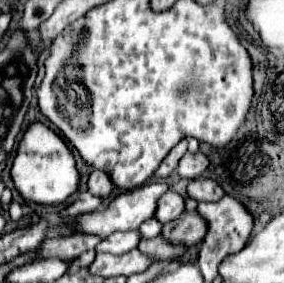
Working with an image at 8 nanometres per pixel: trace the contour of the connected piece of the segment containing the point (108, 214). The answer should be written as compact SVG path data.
M151 182L151 184L139 186L139 188L131 190L131 192L125 192L121 196L117 196L111 204L107 204L105 208L101 208L97 212L79 214L79 216L59 216L57 224L69 224L75 234L95 234L99 238L107 238L113 232L137 230L141 226L141 222L145 222L147 218L151 218L151 214L155 214L157 200L167 190L169 190L169 186L165 182Z

